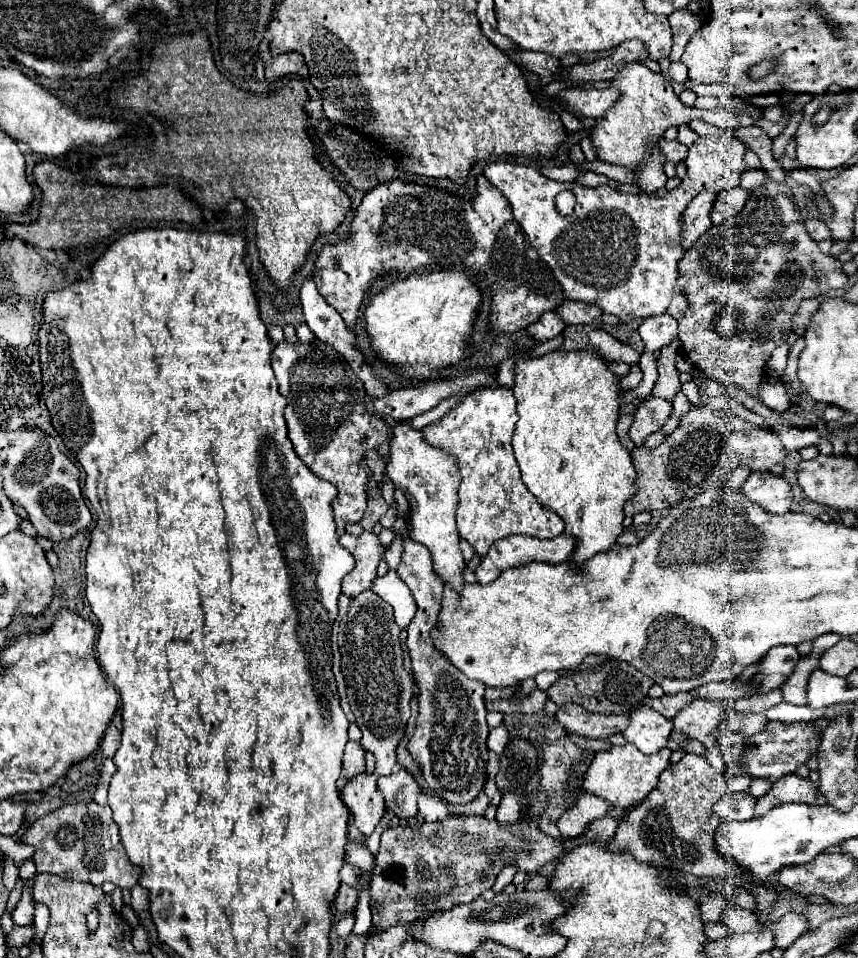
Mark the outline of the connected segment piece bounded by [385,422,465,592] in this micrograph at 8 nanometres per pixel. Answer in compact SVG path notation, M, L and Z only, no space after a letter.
M407 422L393 426L393 438L389 442L389 458L385 472L395 488L403 490L409 498L409 538L429 548L433 556L433 570L443 584L461 592L465 586L463 572L465 560L459 550L459 532L455 526L455 510L459 506L459 468L457 458L439 446L431 446L421 430L411 428Z

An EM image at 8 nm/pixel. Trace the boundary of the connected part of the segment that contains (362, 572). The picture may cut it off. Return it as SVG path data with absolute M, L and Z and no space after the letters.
M363 532L361 536L343 534L339 538L341 546L345 546L353 558L355 568L343 578L341 588L347 598L355 598L365 590L371 590L373 580L377 578L377 566L383 558L383 546L379 544L379 538L373 532Z

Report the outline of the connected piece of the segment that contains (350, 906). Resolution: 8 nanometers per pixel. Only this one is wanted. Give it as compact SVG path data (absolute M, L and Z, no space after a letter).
M341 884L339 894L337 894L337 900L335 900L335 908L339 912L357 910L357 890L351 888L351 886L347 886L347 884Z

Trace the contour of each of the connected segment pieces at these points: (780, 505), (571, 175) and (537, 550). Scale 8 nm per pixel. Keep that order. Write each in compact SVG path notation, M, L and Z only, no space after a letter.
M751 472L741 492L753 504L759 504L765 512L771 512L771 514L789 512L793 502L791 484L785 478L773 476L769 472Z
M561 166L561 168L539 168L545 176L549 176L551 180L567 180L567 182L573 182L579 178L581 174L581 168L575 168L575 166Z
M559 534L557 538L551 538L551 540L537 540L533 536L507 536L507 538L501 538L497 540L487 556L481 560L479 568L475 570L475 576L481 584L491 584L503 570L507 568L515 568L515 566L523 566L523 564L529 564L529 562L549 562L549 564L559 564L559 562L567 562L575 550L575 544L577 544L577 538L571 536L571 534Z

